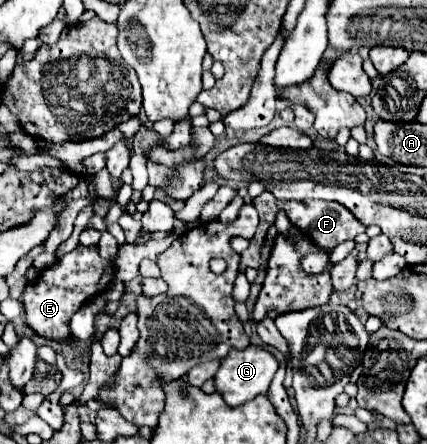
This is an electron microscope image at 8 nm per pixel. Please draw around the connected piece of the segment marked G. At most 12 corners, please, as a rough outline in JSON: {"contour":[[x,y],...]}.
{"contour":[[255,345],[231,349],[215,373],[227,405],[265,395],[277,359]]}

